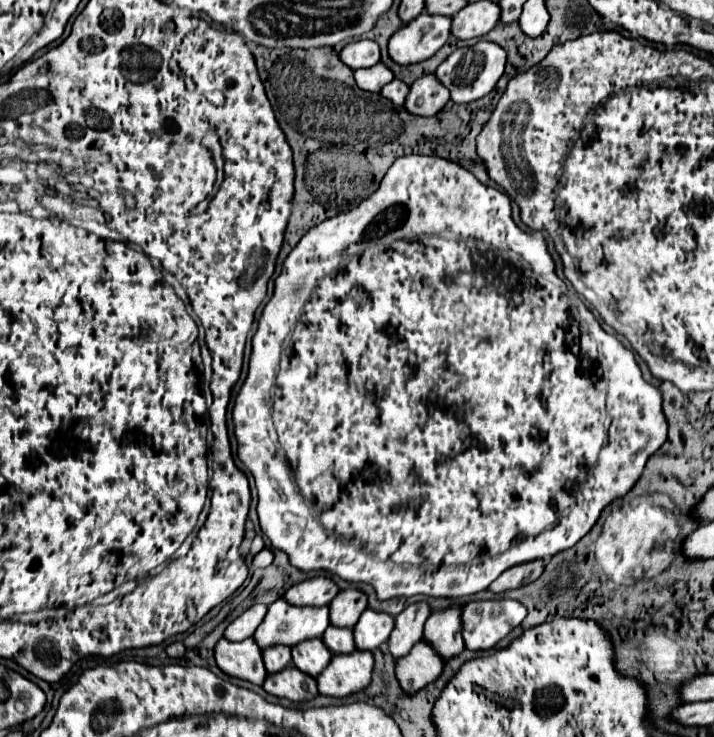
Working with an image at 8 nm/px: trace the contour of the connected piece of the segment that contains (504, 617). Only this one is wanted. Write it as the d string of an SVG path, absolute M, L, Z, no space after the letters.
M512 599L476 601L462 609L462 637L470 651L488 651L526 617L526 607Z

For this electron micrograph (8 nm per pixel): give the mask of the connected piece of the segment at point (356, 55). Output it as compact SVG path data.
M354 41L348 43L340 53L338 53L340 61L344 61L344 65L348 65L350 69L366 69L372 67L380 61L380 47L376 45L376 41Z

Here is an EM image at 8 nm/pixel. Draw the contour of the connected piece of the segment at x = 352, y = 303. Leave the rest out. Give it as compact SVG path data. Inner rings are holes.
M404 155L404 157L396 159L394 165L384 175L384 179L380 181L380 187L376 189L376 193L372 193L372 197L366 197L358 207L354 207L346 213L340 213L332 219L322 221L320 225L312 227L298 241L298 245L286 257L282 273L274 285L274 295L268 301L268 305L264 307L264 313L258 321L258 331L252 339L252 355L250 355L252 371L248 371L242 391L236 395L236 403L234 403L234 431L236 431L236 439L238 439L238 459L246 461L246 467L254 475L254 481L256 481L258 517L260 517L262 533L268 535L274 549L280 549L288 555L290 563L296 569L300 569L300 571L320 571L322 569L322 571L338 575L340 579L350 581L350 583L368 583L374 587L380 601L398 599L398 597L414 597L414 595L448 597L448 599L474 595L478 591L484 591L498 575L502 575L506 569L510 569L514 565L528 563L534 559L550 559L556 553L574 547L596 525L602 509L606 505L610 505L614 499L624 497L634 487L634 483L642 475L642 469L644 469L648 457L652 457L662 447L662 443L666 441L666 433L668 433L668 423L662 413L660 389L642 379L642 371L630 349L626 349L614 335L608 335L600 323L598 323L598 331L596 331L596 325L594 325L596 319L592 319L592 317L594 315L586 309L584 301L576 293L570 293L566 283L556 275L556 265L554 265L552 255L548 253L548 243L546 243L544 235L524 233L512 221L512 205L510 205L510 197L506 193L502 193L494 187L482 185L462 165L448 161L448 159L440 159L436 155ZM298 521L304 523L300 537L296 537Z

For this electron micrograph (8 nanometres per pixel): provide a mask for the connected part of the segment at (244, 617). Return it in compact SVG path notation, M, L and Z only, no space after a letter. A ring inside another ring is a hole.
M262 603L252 605L250 609L246 609L238 619L234 619L234 621L226 627L224 639L228 639L228 641L244 641L244 639L252 637L254 631L256 631L256 627L262 623L262 619L264 619L264 615L266 615L266 609L268 609L268 607L264 607Z

